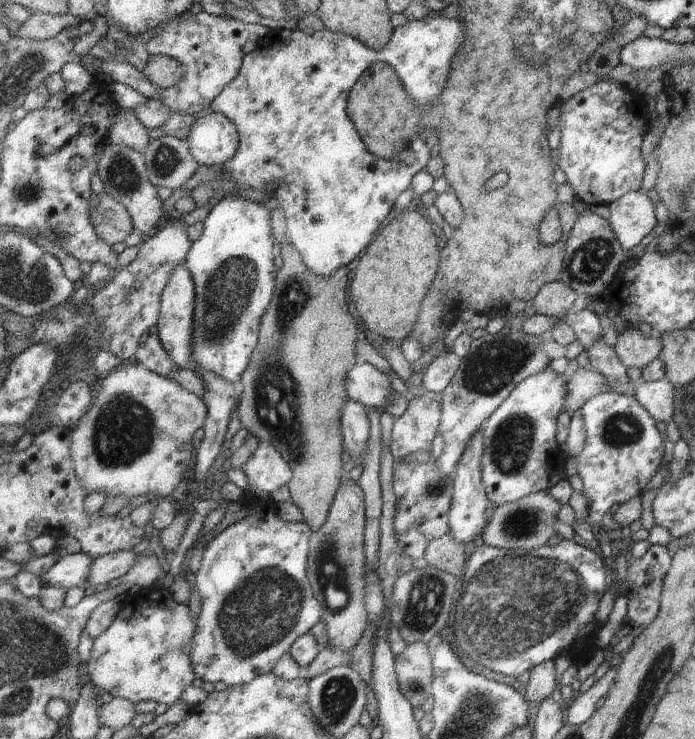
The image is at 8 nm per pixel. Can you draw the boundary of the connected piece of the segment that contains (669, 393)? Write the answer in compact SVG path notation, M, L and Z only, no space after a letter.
M665 379L655 382L639 381L635 384L633 396L645 409L645 412L655 420L658 427L672 419L674 388Z

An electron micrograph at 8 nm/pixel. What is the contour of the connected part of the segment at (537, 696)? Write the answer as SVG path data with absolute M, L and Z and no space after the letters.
M555 659L537 665L530 672L526 697L531 705L539 706L547 698L556 697L559 689Z

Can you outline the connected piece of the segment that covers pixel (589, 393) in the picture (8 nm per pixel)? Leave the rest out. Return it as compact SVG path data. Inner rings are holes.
M591 368L580 369L569 376L568 398L564 411L578 410L586 400L601 393L613 393L613 390L605 384L605 378Z

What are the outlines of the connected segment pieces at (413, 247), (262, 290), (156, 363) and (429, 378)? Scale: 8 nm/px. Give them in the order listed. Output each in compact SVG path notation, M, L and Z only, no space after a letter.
M414 207L404 210L395 218L386 222L376 232L373 242L367 248L366 253L360 258L354 270L353 282L350 283L351 300L354 301L354 309L359 319L363 318L369 329L380 338L390 339L393 343L409 338L420 321L427 292L431 290L439 268L439 240L431 228L431 224L417 212Z
M238 196L222 198L204 220L205 228L201 238L191 246L186 266L191 271L196 286L197 308L195 313L196 346L193 358L201 362L201 370L221 374L229 382L240 385L243 373L250 369L252 354L260 340L262 318L272 305L276 293L276 274L273 258L278 252L276 231L273 230L273 205L261 204Z
M158 326L149 328L149 330L143 334L134 361L172 380L175 380L173 374L180 368L165 350L160 339Z
M449 351L433 360L423 373L422 384L430 393L441 394L463 364L463 358Z

